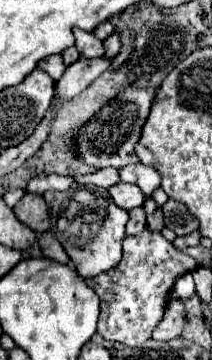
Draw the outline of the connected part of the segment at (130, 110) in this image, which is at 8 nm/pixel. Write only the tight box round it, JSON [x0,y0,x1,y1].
[75,85,157,169]

